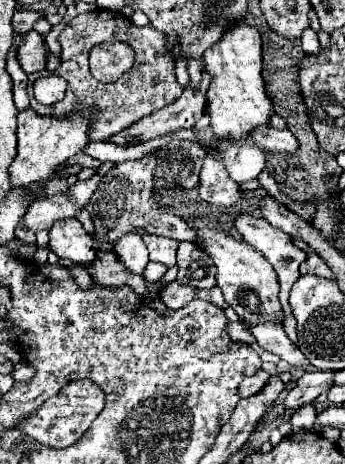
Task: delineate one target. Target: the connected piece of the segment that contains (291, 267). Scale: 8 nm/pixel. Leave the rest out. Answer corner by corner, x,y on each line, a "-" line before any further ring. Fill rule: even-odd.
240,215
240,217
236,219
236,229
238,229
238,233
242,235
242,239
244,239
246,243
250,243
256,251
264,253
264,257
266,257
266,259
272,263
272,267
276,269
276,273
278,273
278,281
280,281
280,303
285,316
284,330
292,342
297,344
297,323
296,319
292,315
292,310
288,300
292,283
300,277
298,267
300,267
300,263
306,259
306,253
304,253
302,249
298,249
298,247
292,243
292,237
290,237
290,235
286,235
282,229
270,225
266,219
252,217
252,215

